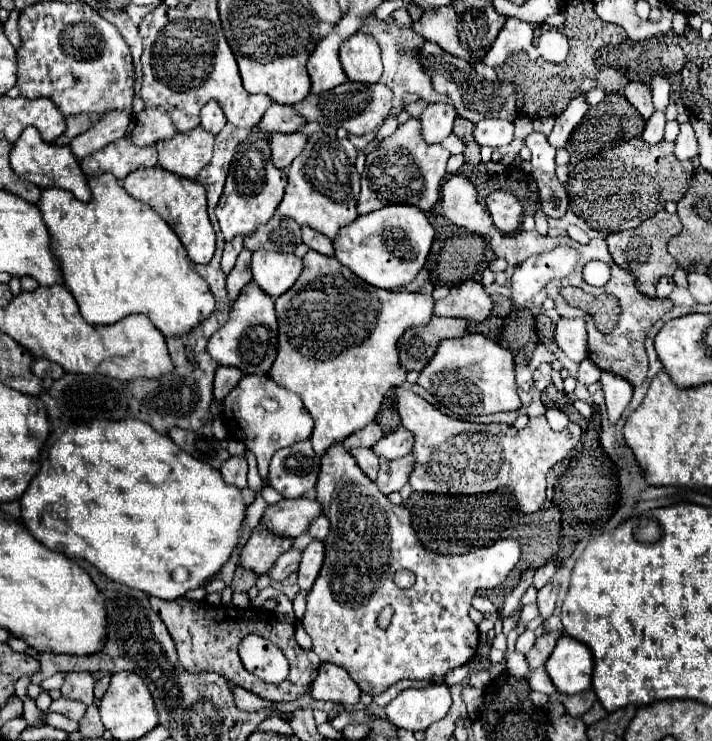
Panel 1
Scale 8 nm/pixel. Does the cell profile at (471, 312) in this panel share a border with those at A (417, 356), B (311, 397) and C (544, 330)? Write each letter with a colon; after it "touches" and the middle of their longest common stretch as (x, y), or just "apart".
A: touches (453, 316)
B: touches (433, 308)
C: apart

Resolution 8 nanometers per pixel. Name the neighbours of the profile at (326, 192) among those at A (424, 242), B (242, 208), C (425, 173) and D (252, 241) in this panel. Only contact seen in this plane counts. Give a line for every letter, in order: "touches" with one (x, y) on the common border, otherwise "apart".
A: touches (344, 226)
B: touches (284, 190)
C: touches (358, 196)
D: touches (289, 217)

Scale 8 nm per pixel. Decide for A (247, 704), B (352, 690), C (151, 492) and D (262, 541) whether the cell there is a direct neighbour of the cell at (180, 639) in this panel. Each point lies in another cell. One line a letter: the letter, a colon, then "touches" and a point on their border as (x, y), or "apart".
A: touches (252, 692)
B: touches (314, 680)
C: touches (166, 599)
D: apart

